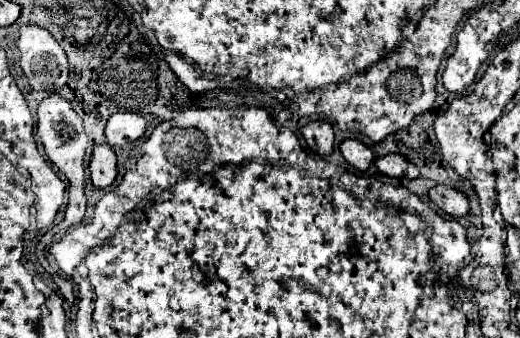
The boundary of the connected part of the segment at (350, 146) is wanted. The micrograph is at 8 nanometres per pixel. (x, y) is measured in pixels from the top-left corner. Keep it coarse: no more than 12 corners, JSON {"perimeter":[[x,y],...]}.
{"perimeter":[[346,139],[340,153],[358,171],[366,171],[374,153],[356,139]]}

